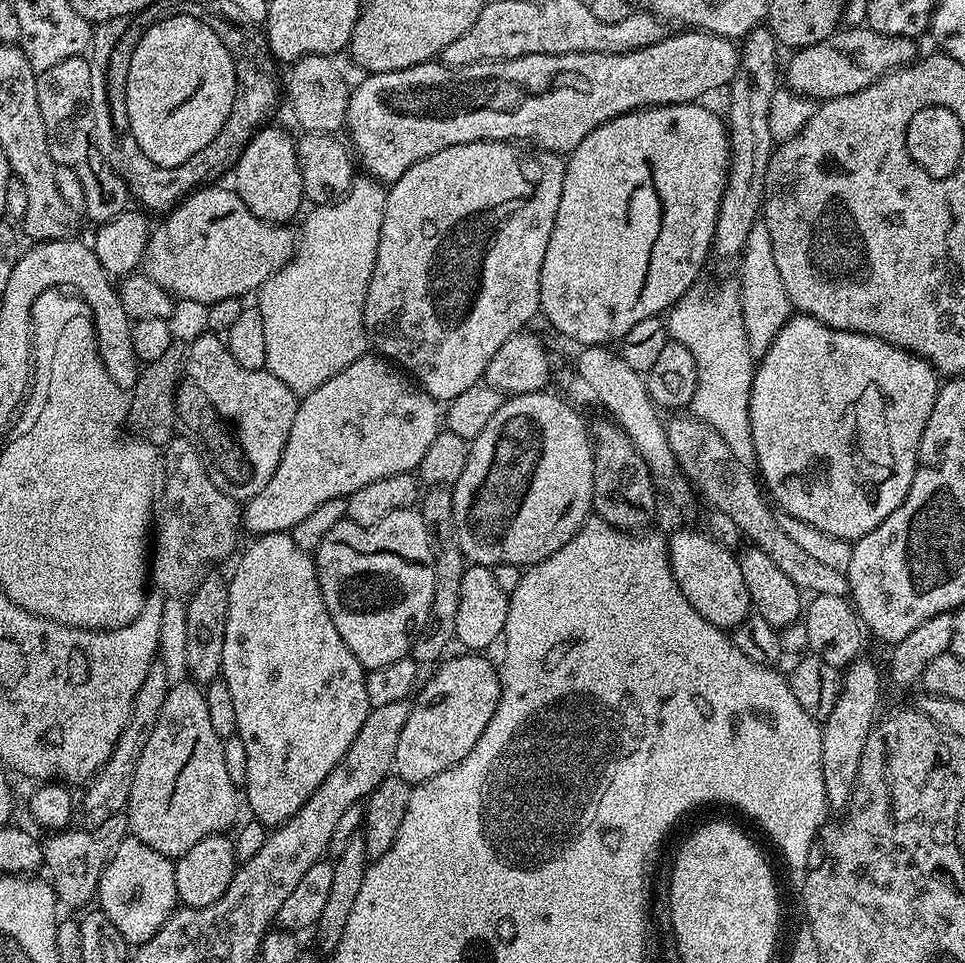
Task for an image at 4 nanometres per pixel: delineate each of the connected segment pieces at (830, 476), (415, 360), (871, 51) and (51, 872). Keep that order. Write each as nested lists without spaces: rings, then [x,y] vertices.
[[[792,314],[782,326],[780,333],[773,339],[765,356],[758,360],[750,390],[748,424],[752,427],[752,441],[756,451],[754,464],[758,469],[759,479],[767,495],[774,501],[775,507],[785,517],[806,522],[839,540],[855,542],[861,540],[866,534],[870,534],[870,530],[877,528],[886,518],[890,518],[890,514],[894,514],[894,510],[898,510],[898,506],[902,506],[910,490],[910,482],[914,482],[922,434],[926,430],[930,410],[934,410],[934,402],[940,386],[941,381],[938,379],[936,369],[922,356],[914,356],[906,349],[894,346],[877,336],[838,330],[818,322],[818,318],[813,316]]]
[[[483,140],[450,146],[446,150],[438,150],[438,154],[430,154],[430,158],[422,158],[422,162],[410,166],[410,170],[406,170],[402,178],[393,180],[387,189],[378,258],[374,262],[374,274],[370,278],[366,294],[364,328],[368,331],[371,347],[385,360],[415,377],[420,387],[438,402],[458,398],[458,394],[470,390],[470,386],[481,383],[486,366],[490,366],[490,358],[498,354],[502,342],[531,325],[528,323],[538,316],[542,258],[546,258],[546,246],[550,246],[550,230],[554,230],[554,218],[558,214],[558,202],[562,198],[564,165],[565,161],[557,153],[548,152],[545,148],[511,140]]]
[[[844,26],[814,46],[793,51],[786,84],[791,91],[816,102],[842,98],[870,86],[893,68],[911,64],[918,56],[916,44],[911,36],[878,34],[867,26]]]
[[[121,814],[118,816],[115,816],[114,819],[112,819],[110,822],[106,822],[105,824],[101,824],[99,826],[93,827],[91,830],[93,832],[87,832],[86,829],[84,828],[76,828],[77,826],[69,826],[63,830],[56,830],[53,831],[51,834],[45,835],[48,837],[43,837],[42,840],[42,847],[44,849],[44,859],[42,861],[43,867],[46,869],[48,867],[48,873],[46,873],[47,879],[50,881],[52,889],[55,890],[57,897],[59,897],[59,899],[61,901],[64,900],[66,903],[69,904],[70,907],[72,908],[80,908],[83,909],[85,906],[88,905],[84,905],[83,904],[88,904],[93,901],[95,901],[97,899],[98,893],[100,891],[100,879],[102,878],[102,870],[104,869],[104,865],[108,863],[108,859],[111,858],[111,856],[114,854],[114,850],[119,846],[119,844],[124,840],[125,836],[129,835],[130,829],[128,827],[128,818],[127,815]]]

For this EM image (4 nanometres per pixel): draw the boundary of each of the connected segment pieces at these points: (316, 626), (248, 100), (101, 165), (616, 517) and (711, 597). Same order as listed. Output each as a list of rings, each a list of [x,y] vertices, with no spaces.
[[[271,532],[265,536],[256,536],[253,541],[248,549],[245,547],[239,553],[238,559],[235,561],[236,569],[232,572],[232,580],[230,576],[227,581],[230,594],[230,614],[226,618],[226,646],[222,649],[222,666],[224,667],[222,678],[226,682],[226,686],[230,686],[230,695],[234,697],[234,711],[238,717],[236,735],[242,738],[242,746],[246,746],[247,811],[249,808],[252,811],[249,813],[265,826],[279,826],[287,822],[294,814],[298,814],[298,810],[302,810],[302,806],[314,794],[314,790],[318,790],[318,786],[322,786],[322,782],[330,774],[330,770],[334,770],[334,766],[338,766],[338,762],[344,757],[346,750],[350,750],[354,738],[358,738],[368,717],[370,705],[366,694],[366,670],[358,662],[358,658],[354,658],[354,654],[350,654],[346,642],[342,642],[342,634],[338,634],[338,630],[330,618],[330,610],[326,610],[326,602],[322,598],[316,577],[315,559],[309,553],[298,550],[298,546],[294,546],[294,538],[287,532]]]
[[[216,14],[209,15],[207,21],[210,28],[214,30],[214,34],[221,39],[226,50],[230,50],[231,58],[235,62],[234,106],[231,107],[230,115],[226,118],[224,126],[228,126],[227,122],[230,122],[234,116],[238,116],[238,122],[248,124],[244,128],[250,128],[251,132],[256,134],[261,126],[269,121],[267,119],[273,114],[278,104],[280,92],[282,96],[282,78],[280,80],[278,76],[277,61],[272,58],[268,59],[268,62],[264,61],[266,52],[263,45],[261,43],[259,45],[254,37],[249,37],[244,33],[247,31],[244,31],[239,25],[235,25]]]
[[[84,56],[66,58],[66,62],[58,62],[58,66],[50,66],[50,70],[39,73],[36,77],[38,90],[38,110],[42,114],[42,126],[46,126],[46,146],[55,164],[66,166],[78,174],[78,182],[82,182],[82,191],[86,194],[84,212],[99,226],[110,222],[118,214],[126,211],[130,204],[128,186],[114,172],[107,162],[107,154],[114,143],[114,129],[111,110],[108,108],[105,77],[98,71],[92,72]]]
[[[603,418],[590,428],[592,437],[592,461],[594,462],[594,490],[592,512],[599,519],[622,532],[639,533],[652,520],[656,512],[658,489],[642,454],[630,442],[626,430],[615,420]]]
[[[684,528],[681,532],[674,533],[668,540],[668,556],[671,558],[672,562],[672,573],[678,582],[678,586],[682,590],[682,594],[686,598],[686,602],[690,602],[694,606],[694,610],[698,610],[698,614],[702,614],[702,618],[706,618],[706,622],[710,622],[714,626],[718,626],[719,628],[723,628],[725,630],[731,630],[733,628],[737,628],[752,612],[750,590],[746,590],[746,582],[742,579],[742,570],[740,569],[740,562],[737,553],[733,551],[733,549],[719,544],[716,539],[708,535],[707,531],[700,530],[700,532],[691,532],[690,529]]]

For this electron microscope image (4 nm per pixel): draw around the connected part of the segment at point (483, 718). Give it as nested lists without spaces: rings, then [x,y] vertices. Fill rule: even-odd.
[[[484,654],[464,655],[468,656],[449,655],[435,669],[437,672],[428,681],[423,681],[422,687],[411,701],[410,718],[406,718],[406,726],[402,726],[394,765],[395,775],[401,776],[407,784],[425,784],[427,780],[442,774],[447,768],[460,764],[462,758],[466,758],[466,754],[474,750],[478,738],[482,738],[482,730],[486,730],[490,718],[494,718],[494,710],[500,701],[500,673],[497,665],[491,664]]]

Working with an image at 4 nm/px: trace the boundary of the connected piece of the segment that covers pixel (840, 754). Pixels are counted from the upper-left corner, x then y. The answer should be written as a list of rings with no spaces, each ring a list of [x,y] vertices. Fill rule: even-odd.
[[[858,658],[843,669],[840,693],[830,718],[822,722],[822,784],[826,786],[826,802],[836,814],[847,809],[858,782],[858,766],[862,766],[862,750],[878,723],[876,707],[880,704],[880,672],[872,660]]]

